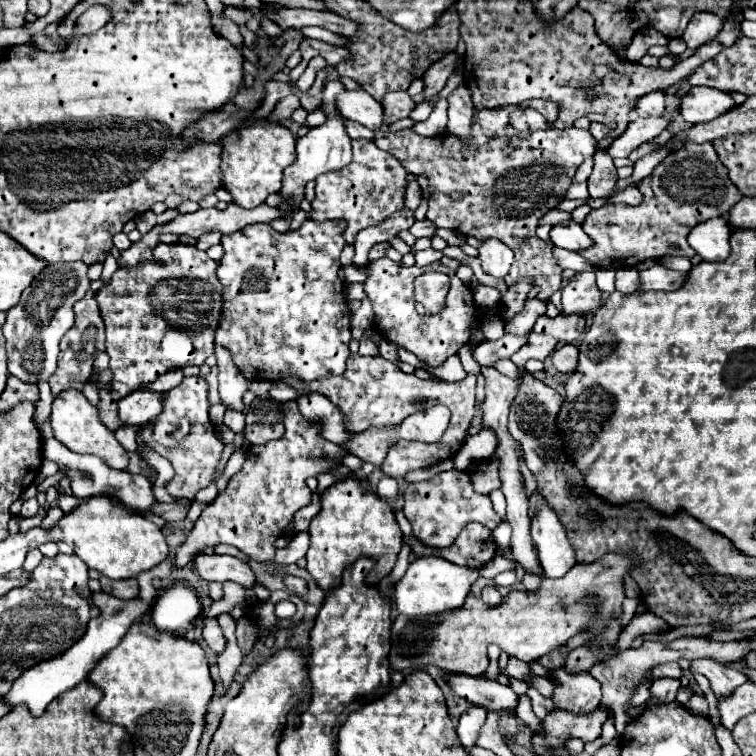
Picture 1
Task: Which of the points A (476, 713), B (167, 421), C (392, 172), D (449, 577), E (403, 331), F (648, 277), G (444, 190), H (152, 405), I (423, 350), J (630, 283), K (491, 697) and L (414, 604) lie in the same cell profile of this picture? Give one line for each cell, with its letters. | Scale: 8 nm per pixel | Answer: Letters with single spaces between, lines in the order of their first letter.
A
B
C
D L
E I
F
G
H
J
K

